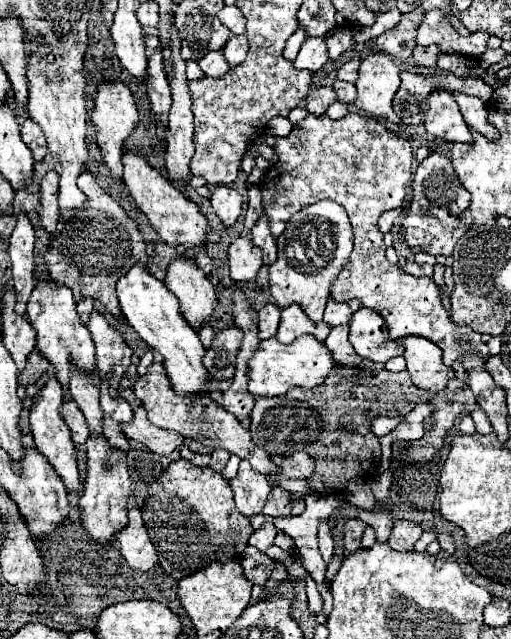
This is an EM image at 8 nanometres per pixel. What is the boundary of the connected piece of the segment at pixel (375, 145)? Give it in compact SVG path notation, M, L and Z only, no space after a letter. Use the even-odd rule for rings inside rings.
M349 113L343 119L329 119L327 115L307 115L293 125L287 137L275 141L277 163L265 173L259 187L263 189L263 207L269 215L273 237L279 237L287 219L301 207L317 203L319 199L331 199L345 207L355 235L355 247L343 273L331 287L335 301L359 299L363 307L371 307L383 315L389 327L391 339L419 335L443 351L445 365L459 361L465 369L483 367L489 359L489 347L481 341L481 333L469 325L457 325L451 321L449 311L441 301L441 291L429 277L413 277L399 265L391 265L385 257L383 233L377 227L377 219L383 211L403 205L405 187L411 179L411 145L405 137L399 137L387 127L367 115Z

